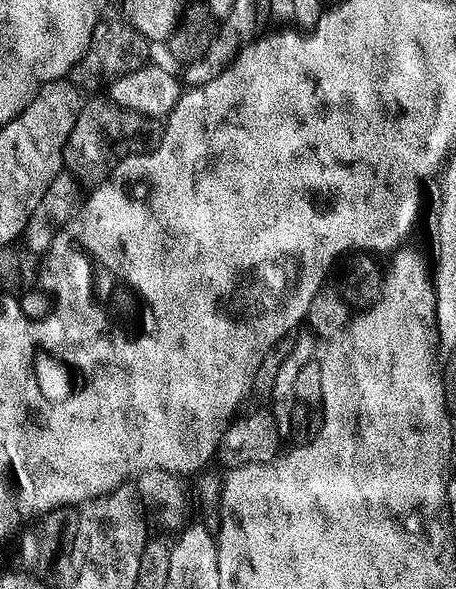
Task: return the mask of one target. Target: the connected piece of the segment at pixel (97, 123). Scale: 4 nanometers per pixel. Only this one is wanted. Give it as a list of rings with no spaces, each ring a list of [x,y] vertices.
[[[107,102],[104,104],[84,103],[77,114],[77,122],[73,122],[73,130],[65,142],[63,162],[66,171],[76,176],[80,185],[102,184],[115,167],[117,158],[144,147],[142,146],[143,131],[146,130],[147,124],[149,124],[148,117],[142,116],[139,112],[124,110],[122,107],[112,106]]]

